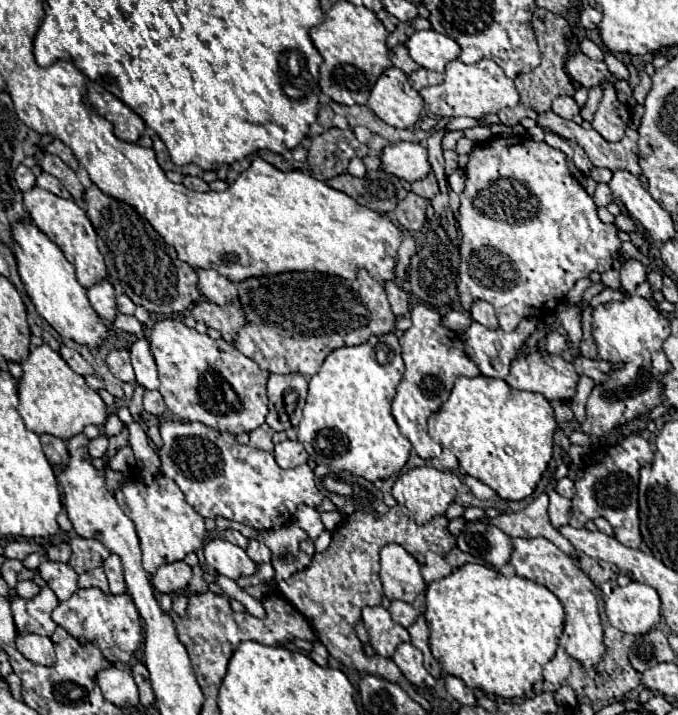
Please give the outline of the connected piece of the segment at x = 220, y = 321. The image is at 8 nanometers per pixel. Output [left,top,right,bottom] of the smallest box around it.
[192,300,246,342]

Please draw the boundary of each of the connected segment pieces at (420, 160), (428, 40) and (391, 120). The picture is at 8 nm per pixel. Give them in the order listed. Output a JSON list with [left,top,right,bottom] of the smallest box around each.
[[380,142,430,182],[406,28,460,72],[368,66,424,128]]

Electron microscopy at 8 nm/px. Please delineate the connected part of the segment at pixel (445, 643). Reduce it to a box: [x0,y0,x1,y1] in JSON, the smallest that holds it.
[426,564,564,698]

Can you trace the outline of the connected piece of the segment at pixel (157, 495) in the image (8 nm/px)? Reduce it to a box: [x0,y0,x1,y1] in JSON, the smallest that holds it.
[116,474,204,572]

